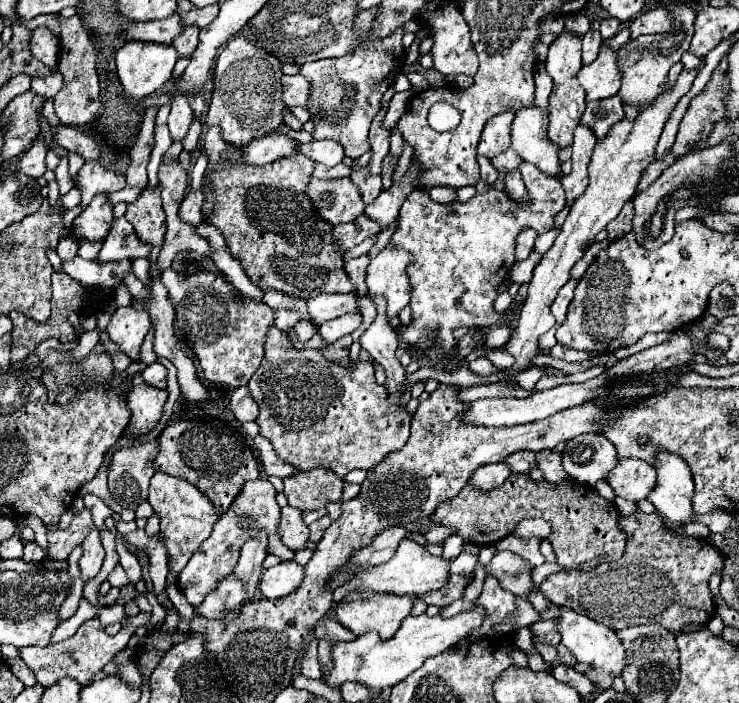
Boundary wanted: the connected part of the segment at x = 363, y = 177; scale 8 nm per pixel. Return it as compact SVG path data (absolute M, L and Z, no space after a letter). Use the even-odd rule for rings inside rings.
M362 168L362 170L352 172L350 178L352 178L352 182L358 186L364 204L374 202L374 198L382 192L382 178L380 178L380 176L370 176L370 174L368 174L368 168Z

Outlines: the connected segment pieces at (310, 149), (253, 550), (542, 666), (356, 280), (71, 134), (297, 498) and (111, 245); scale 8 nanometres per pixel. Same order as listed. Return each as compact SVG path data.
M314 140L310 144L300 144L298 152L302 152L304 156L308 156L314 162L320 162L328 168L340 164L344 158L344 148L334 140Z
M262 532L258 538L248 540L242 546L240 560L234 568L234 574L238 574L238 578L246 578L246 594L250 594L246 602L252 602L256 598L264 558L266 558L266 534Z
M534 648L534 652L527 654L528 665L534 672L550 672L552 668L546 664L541 656L541 654Z
M360 256L360 258L354 258L354 260L350 260L350 262L344 264L344 270L346 270L350 282L356 286L356 294L358 296L366 296L368 294L366 284L364 284L368 264L370 264L370 258L368 256Z
M64 124L54 126L52 138L56 140L56 144L64 146L68 152L78 152L86 160L96 160L100 156L100 146L74 126L64 126Z
M312 468L284 478L284 494L288 504L308 512L326 506L328 502L342 502L342 478L330 468Z
M116 218L96 262L110 262L122 258L150 258L150 250L152 246L138 240L132 230L132 224L126 218Z

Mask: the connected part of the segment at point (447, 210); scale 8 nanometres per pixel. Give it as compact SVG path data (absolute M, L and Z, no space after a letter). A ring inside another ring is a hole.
M522 162L518 170L528 190L526 202L512 200L506 190L488 188L464 204L436 204L426 190L416 188L400 208L390 244L408 250L414 262L406 270L412 286L412 326L398 330L398 336L412 348L422 350L434 364L446 364L454 358L454 328L492 326L502 320L502 316L492 310L492 302L498 284L510 277L518 234L524 228L552 230L554 216L566 206L564 188L558 178L546 176L530 162ZM488 244L490 250L486 254L486 250L480 248Z

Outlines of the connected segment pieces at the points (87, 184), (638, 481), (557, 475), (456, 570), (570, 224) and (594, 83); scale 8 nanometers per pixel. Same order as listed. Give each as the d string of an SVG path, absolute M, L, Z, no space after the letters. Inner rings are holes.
M86 162L74 178L76 188L82 192L80 206L86 208L96 194L108 194L122 190L126 186L124 176L114 174L112 170L102 168L100 162Z
M620 458L618 466L610 472L606 482L614 488L616 496L640 502L646 500L650 490L654 490L656 474L650 464L636 458Z
M540 450L536 454L538 458L538 468L544 472L544 478L548 482L566 482L568 474L566 470L562 470L562 458L560 454L554 454L552 450Z
M462 552L450 566L450 572L452 574L466 574L470 576L470 582L474 580L474 568L478 564L478 556L470 554L470 552Z
M682 70L674 90L668 90L660 98L656 98L654 104L644 108L634 122L622 120L622 122L614 124L612 130L608 132L608 136L596 144L590 166L588 166L590 184L584 190L584 194L570 206L570 214L568 214L566 222L562 224L560 234L556 236L552 248L542 256L542 260L534 268L534 278L528 286L528 298L522 304L522 310L518 316L518 326L512 330L512 336L510 336L508 344L504 346L506 352L510 352L516 358L514 366L504 370L504 382L516 386L514 376L532 368L532 360L540 354L540 344L538 344L540 336L546 334L554 326L554 316L550 312L550 304L554 302L558 290L568 282L572 266L584 256L584 252L592 244L594 236L600 230L604 230L606 224L620 214L624 202L634 196L636 184L638 184L644 168L656 160L656 154L654 154L656 144L658 144L660 132L662 132L668 116L672 114L676 102L690 90L694 78L696 78L696 72Z
M604 46L592 64L580 68L578 82L586 90L586 100L602 100L616 96L620 90L616 52Z

